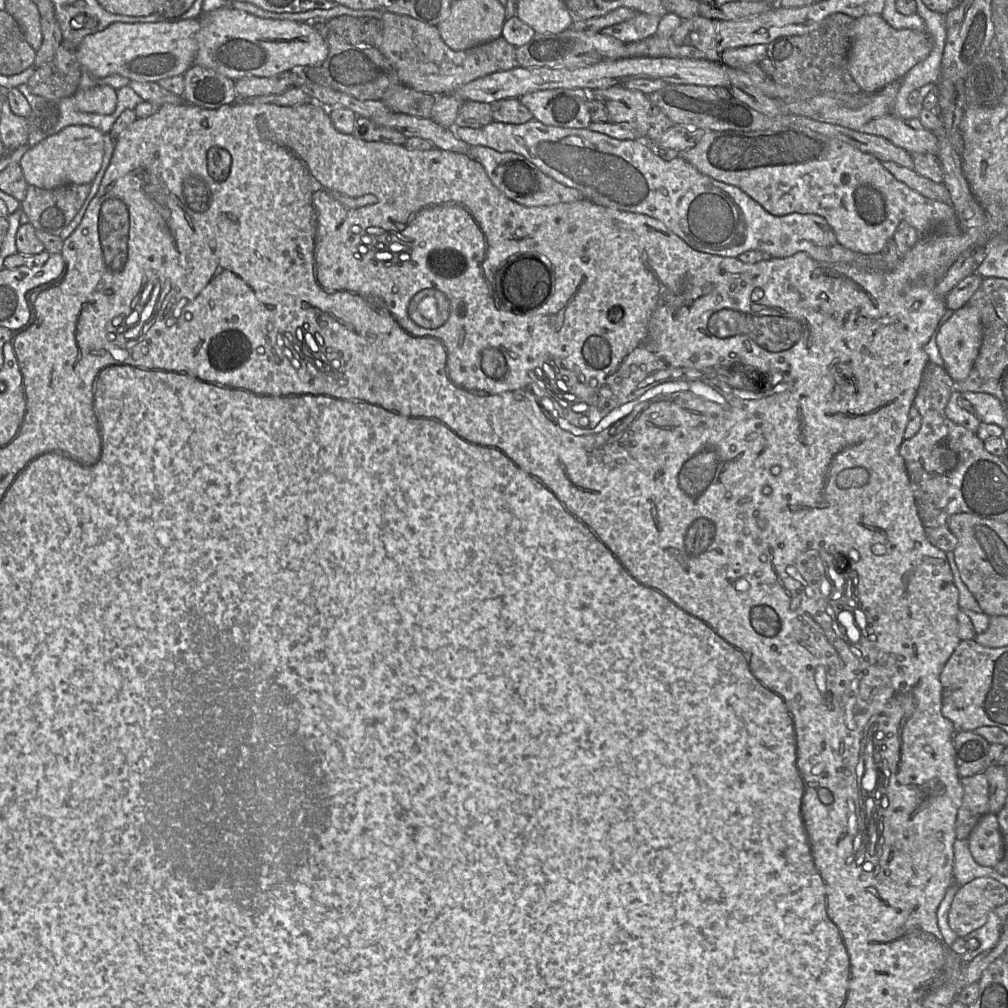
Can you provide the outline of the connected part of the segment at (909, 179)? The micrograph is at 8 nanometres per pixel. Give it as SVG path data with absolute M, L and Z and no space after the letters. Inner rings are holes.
M881 161L898 181L903 182L909 188L921 195L939 202L950 202L951 196L943 183L935 183L932 180L919 175L914 169L909 169L895 162Z

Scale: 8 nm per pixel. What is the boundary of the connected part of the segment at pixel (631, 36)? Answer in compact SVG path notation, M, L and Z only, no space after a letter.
M638 12L626 21L601 28L599 33L612 36L624 43L630 43L654 35L658 23L658 16Z

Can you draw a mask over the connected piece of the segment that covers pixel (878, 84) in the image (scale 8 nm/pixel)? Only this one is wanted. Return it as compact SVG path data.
M865 14L857 19L848 54L849 72L861 92L875 93L891 82L902 79L916 64L925 60L933 48L925 31L894 29L882 15Z

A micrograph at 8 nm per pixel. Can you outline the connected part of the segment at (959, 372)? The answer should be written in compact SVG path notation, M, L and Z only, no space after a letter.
M965 305L953 312L937 331L936 341L944 367L954 382L970 374L983 340L979 311Z

